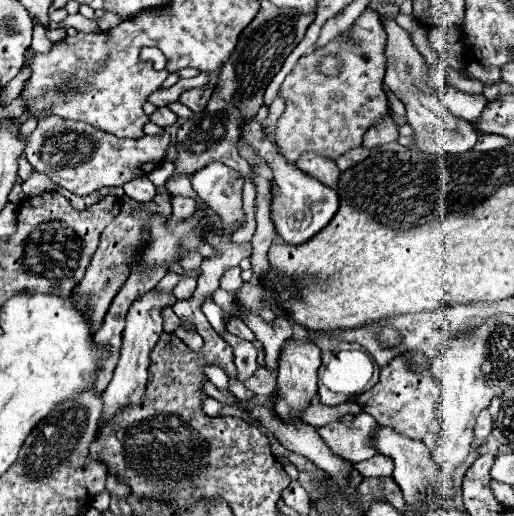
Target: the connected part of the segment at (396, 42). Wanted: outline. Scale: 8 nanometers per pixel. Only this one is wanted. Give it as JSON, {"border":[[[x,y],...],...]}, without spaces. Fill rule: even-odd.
{"border":[[[381,18],[381,24],[385,28],[387,36],[387,46],[385,46],[385,56],[387,56],[387,74],[385,74],[385,84],[395,90],[395,96],[405,104],[407,108],[407,120],[411,128],[415,130],[415,148],[427,154],[443,156],[443,154],[465,154],[473,150],[477,142],[477,132],[471,126],[471,122],[461,120],[449,112],[449,108],[425,86],[425,58],[419,54],[415,48],[411,36],[407,30],[403,30],[395,20],[391,18]]]}

